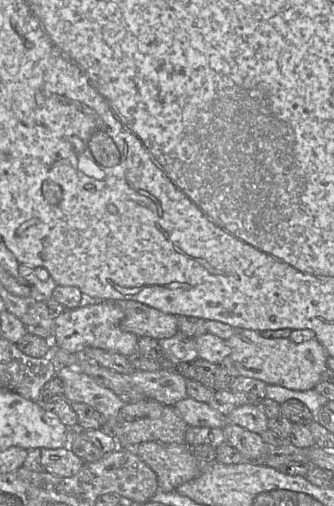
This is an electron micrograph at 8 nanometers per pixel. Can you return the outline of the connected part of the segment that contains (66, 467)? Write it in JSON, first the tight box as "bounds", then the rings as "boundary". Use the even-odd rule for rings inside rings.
{"bounds":[41,445,84,478],"boundary":[[[69,445],[58,449],[41,449],[41,464],[44,471],[58,476],[69,478],[76,475],[84,462],[74,454]]]}

